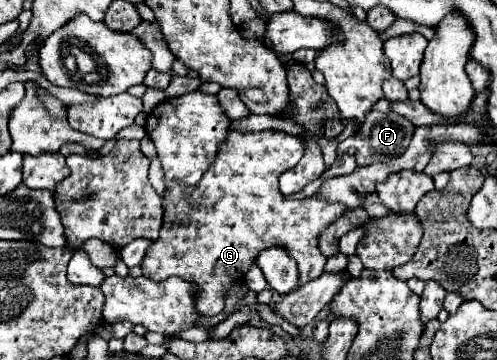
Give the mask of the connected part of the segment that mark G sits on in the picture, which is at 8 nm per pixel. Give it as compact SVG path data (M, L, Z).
M230 131L228 139L224 139L224 147L220 147L220 155L216 155L216 163L204 173L204 179L196 183L196 187L184 187L184 183L166 183L166 191L162 195L164 209L164 225L158 241L154 241L144 259L142 271L146 277L154 281L162 281L168 277L180 277L196 285L196 311L204 317L218 315L224 309L224 299L234 283L244 281L248 269L256 263L260 251L268 247L284 247L290 257L298 263L300 285L322 275L326 265L326 257L318 249L320 233L334 223L348 207L342 203L328 203L313 197L304 199L286 199L278 189L278 177L292 169L304 155L304 139L296 135L288 135L284 131L260 131L260 133L238 133Z

